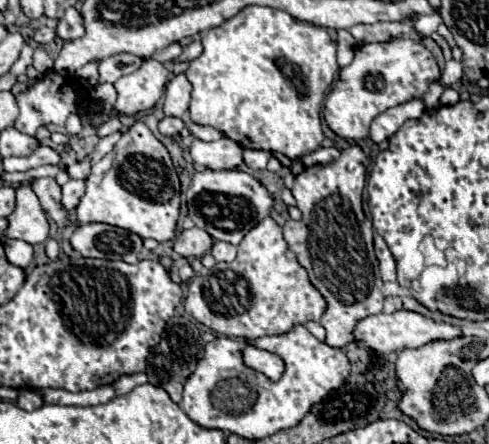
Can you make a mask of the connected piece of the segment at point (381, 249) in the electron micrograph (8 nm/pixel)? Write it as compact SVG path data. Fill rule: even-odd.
M375 234L375 256L379 260L379 270L381 270L381 280L387 282L387 280L395 280L395 258L393 254L389 252L385 240Z

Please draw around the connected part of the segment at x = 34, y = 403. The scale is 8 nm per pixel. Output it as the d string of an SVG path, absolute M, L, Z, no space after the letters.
M21 390L19 392L19 398L17 398L17 406L23 408L23 410L35 410L35 408L41 408L45 402L39 394L31 392L31 390Z

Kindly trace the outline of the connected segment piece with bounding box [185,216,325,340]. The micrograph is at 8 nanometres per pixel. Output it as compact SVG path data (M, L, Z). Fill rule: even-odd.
M263 218L257 226L253 226L241 244L237 246L237 258L233 262L219 262L207 274L197 274L189 282L185 310L197 322L205 324L213 332L225 336L237 336L245 340L255 340L261 336L275 336L289 332L295 324L307 324L309 320L319 322L321 314L325 312L325 298L311 286L305 268L297 262L293 252L289 250L281 226L271 218Z

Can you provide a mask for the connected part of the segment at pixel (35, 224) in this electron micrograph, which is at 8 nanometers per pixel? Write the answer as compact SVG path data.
M29 184L17 188L17 208L7 220L9 220L9 228L5 232L7 238L25 240L29 244L41 244L47 240L49 232L47 216L39 204L37 194Z

